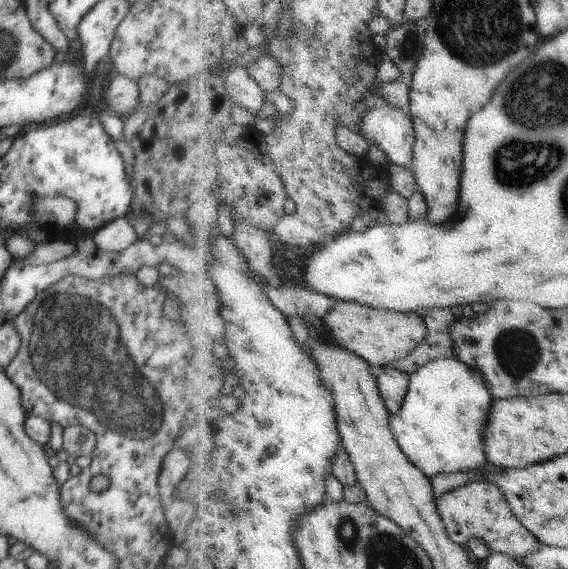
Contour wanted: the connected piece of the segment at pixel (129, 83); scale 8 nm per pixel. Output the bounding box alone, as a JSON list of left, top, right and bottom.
[105,72,140,119]

